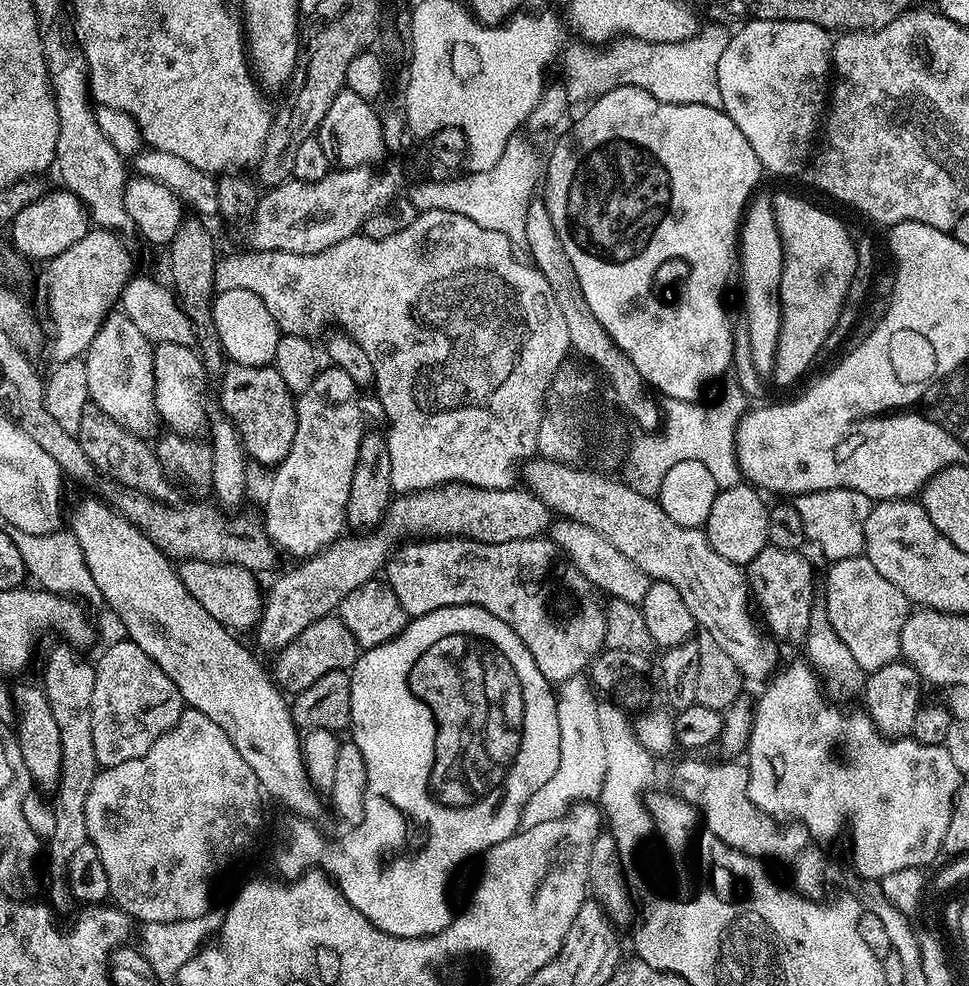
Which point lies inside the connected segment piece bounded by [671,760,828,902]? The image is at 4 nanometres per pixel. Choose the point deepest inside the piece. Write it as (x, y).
(719, 793)

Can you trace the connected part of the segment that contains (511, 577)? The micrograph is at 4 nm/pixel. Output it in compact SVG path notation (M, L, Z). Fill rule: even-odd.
M433 536L404 542L393 551L386 565L386 583L402 602L405 617L415 618L439 608L453 608L459 604L473 604L475 608L502 618L522 638L534 666L542 670L549 682L559 682L574 675L572 660L591 662L605 647L608 614L600 605L602 596L579 572L550 538L519 540L518 542L478 542L465 536Z

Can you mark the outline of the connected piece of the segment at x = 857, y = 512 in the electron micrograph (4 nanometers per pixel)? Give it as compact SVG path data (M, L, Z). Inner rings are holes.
M832 488L830 491L808 492L795 497L796 509L802 516L804 535L822 550L830 562L845 560L848 557L861 555L864 548L865 522L869 517L872 501L868 496L852 488Z

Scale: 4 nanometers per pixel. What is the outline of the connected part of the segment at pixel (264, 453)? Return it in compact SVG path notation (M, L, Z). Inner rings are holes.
M229 363L219 380L219 411L234 422L240 441L244 443L245 453L260 464L275 466L283 462L290 450L290 442L294 442L296 402L293 392L286 382L282 382L282 374L278 374L274 366Z

